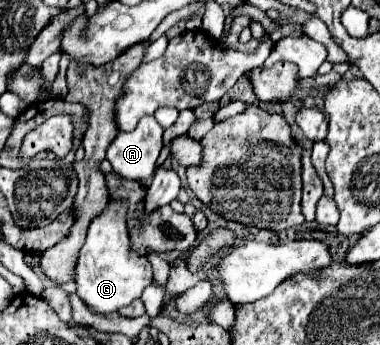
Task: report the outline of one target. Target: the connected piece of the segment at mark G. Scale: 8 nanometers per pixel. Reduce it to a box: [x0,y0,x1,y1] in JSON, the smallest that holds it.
[74,200,152,314]

